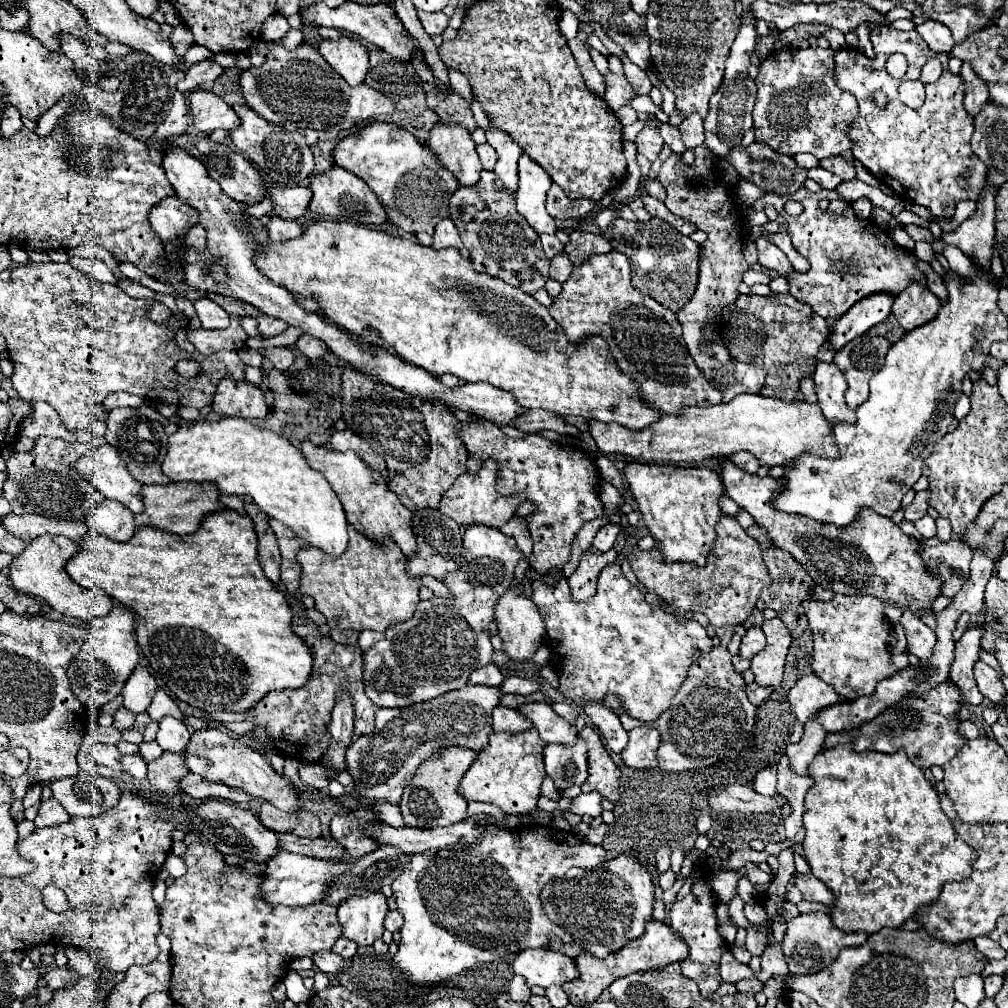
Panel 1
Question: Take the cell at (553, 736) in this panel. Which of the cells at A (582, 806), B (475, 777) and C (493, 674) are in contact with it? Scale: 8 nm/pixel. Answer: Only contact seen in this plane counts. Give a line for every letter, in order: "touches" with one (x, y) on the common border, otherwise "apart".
A: apart
B: touches (539, 734)
C: apart

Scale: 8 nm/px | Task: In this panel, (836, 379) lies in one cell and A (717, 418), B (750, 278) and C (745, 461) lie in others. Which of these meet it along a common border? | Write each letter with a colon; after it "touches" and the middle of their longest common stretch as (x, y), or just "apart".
A: touches (823, 414)
B: apart
C: apart

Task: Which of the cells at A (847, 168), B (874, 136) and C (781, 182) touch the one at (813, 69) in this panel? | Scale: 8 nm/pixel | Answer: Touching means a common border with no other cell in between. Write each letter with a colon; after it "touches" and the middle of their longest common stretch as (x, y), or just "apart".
A: touches (829, 157)
B: touches (851, 94)
C: touches (775, 150)

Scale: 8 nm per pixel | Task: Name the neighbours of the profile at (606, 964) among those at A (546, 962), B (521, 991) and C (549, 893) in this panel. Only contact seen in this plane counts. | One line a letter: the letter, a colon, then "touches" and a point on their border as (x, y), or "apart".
A: touches (577, 973)
B: apart
C: touches (621, 947)

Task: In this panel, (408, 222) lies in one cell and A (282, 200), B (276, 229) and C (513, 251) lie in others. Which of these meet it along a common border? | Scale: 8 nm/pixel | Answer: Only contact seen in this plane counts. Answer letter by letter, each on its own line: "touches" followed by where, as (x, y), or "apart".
A: apart
B: apart
C: touches (450, 200)

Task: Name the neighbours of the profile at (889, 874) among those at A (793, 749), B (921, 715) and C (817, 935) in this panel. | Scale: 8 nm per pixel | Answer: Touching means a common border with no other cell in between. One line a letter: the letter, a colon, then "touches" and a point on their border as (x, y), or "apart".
A: touches (812, 760)
B: touches (888, 753)
C: touches (844, 930)

